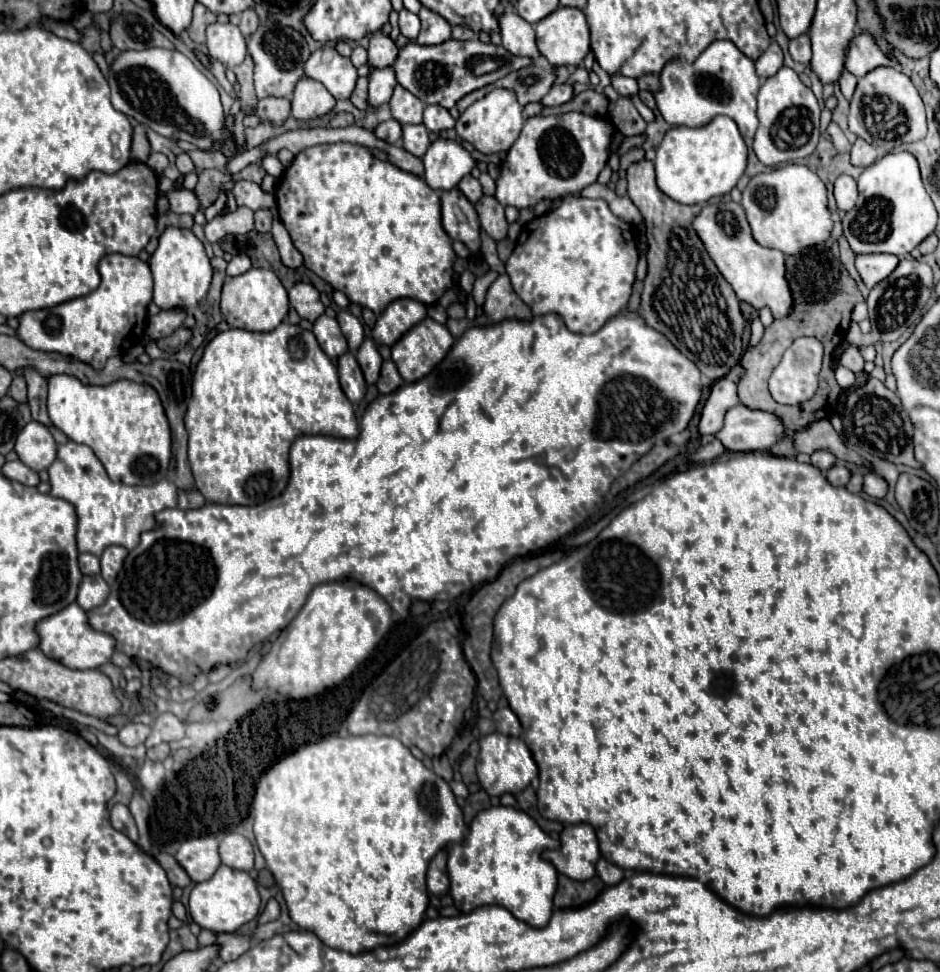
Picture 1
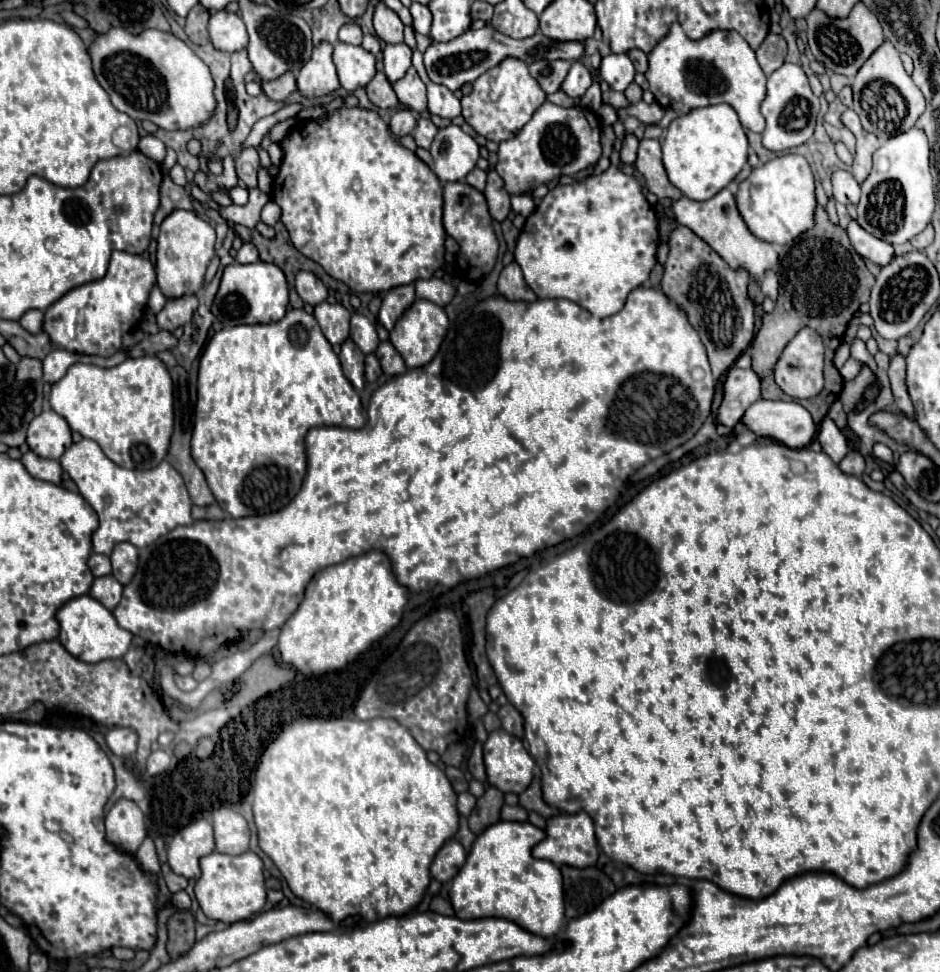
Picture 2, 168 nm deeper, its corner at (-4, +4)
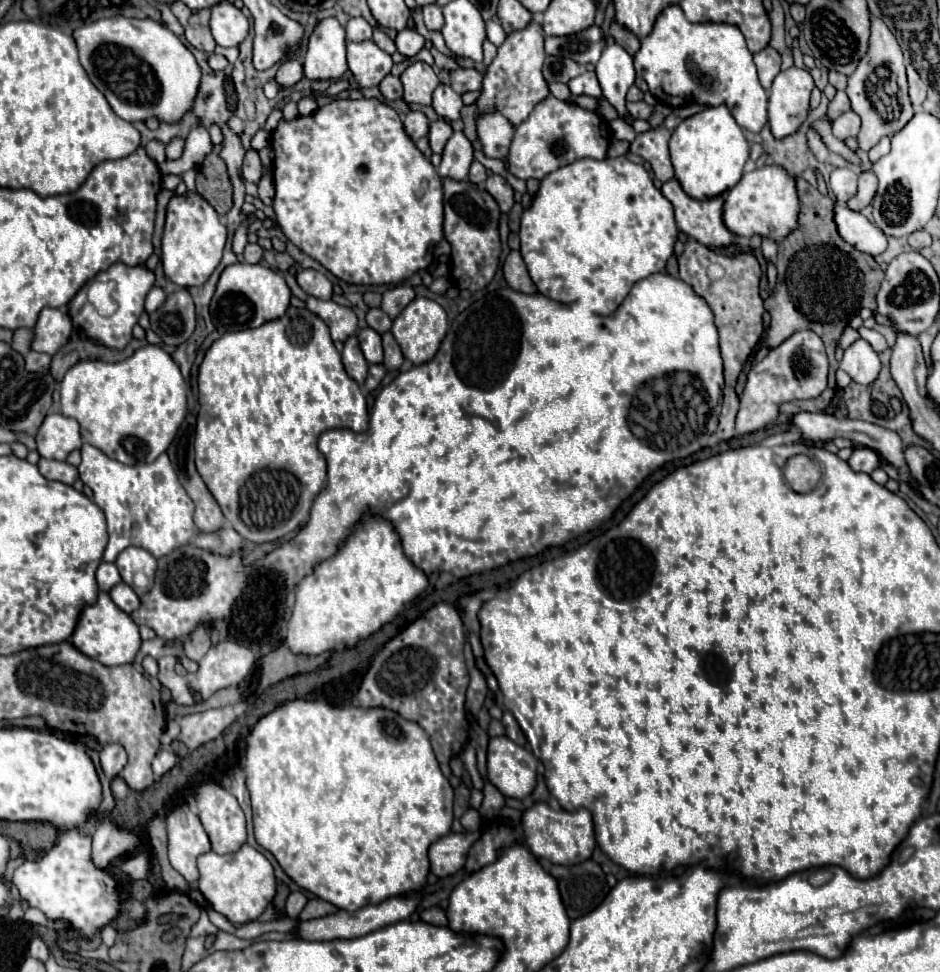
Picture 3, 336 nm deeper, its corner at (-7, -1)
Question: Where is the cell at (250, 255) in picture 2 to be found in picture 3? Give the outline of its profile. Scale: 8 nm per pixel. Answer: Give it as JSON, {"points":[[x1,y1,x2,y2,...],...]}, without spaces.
{"points":[[246,244,246,248,244,248,244,260,246,262,250,262,250,264,256,264,256,262,260,262,262,260,262,254,264,254,264,250,258,246,258,244]]}

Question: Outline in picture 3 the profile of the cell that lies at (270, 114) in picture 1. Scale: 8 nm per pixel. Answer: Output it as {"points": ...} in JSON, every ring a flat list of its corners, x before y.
{"points":[[294,58,280,62,278,72,276,72,276,80,280,86,294,86,296,82,300,82,300,78,304,76,302,72,302,64]]}

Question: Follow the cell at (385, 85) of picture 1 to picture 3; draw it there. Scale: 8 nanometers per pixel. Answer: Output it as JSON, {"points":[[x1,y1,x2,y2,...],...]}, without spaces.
{"points":[[404,28,398,36,396,36,396,46,398,52,402,52,404,56,416,56,422,48,424,48,426,38,416,30,416,28]]}

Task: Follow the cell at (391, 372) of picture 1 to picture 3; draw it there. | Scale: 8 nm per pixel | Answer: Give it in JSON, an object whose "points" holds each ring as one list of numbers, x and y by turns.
{"points":[[390,332,382,334,382,344,384,344,384,368,386,370,398,370,404,362,404,356,400,352,398,342]]}

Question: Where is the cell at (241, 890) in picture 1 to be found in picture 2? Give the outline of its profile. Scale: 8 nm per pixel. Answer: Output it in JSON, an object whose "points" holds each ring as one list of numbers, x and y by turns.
{"points":[[213,851,201,861,201,877,195,883,195,897,203,913,213,921,223,921,227,925,243,919,251,919,265,905,265,877,263,877,263,861,247,851,241,857,231,857]]}

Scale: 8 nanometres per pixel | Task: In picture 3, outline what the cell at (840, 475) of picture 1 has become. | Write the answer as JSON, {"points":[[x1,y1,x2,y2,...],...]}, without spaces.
{"points":[[856,446,854,454,848,460,848,464,850,464,850,468,854,472,866,472,866,474,870,474,874,468,880,466,880,456,874,450,870,450,870,448]]}

